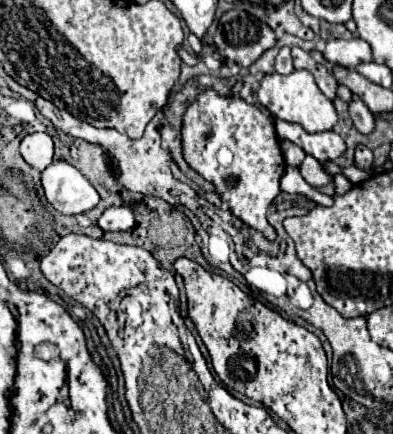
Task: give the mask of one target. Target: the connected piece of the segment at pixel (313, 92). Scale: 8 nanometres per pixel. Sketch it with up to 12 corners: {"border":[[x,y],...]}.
{"border":[[308,70],[266,74],[258,100],[276,120],[332,130],[332,102]]}

